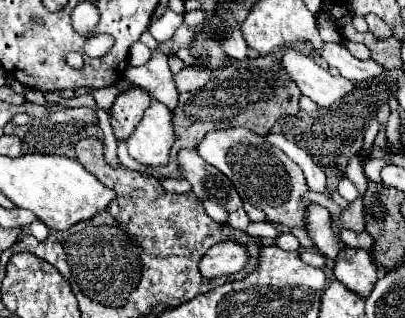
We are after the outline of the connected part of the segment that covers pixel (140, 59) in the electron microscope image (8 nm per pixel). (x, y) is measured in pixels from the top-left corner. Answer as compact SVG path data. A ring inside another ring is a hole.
M138 40L130 48L128 63L131 66L141 66L148 62L150 56L151 50Z

